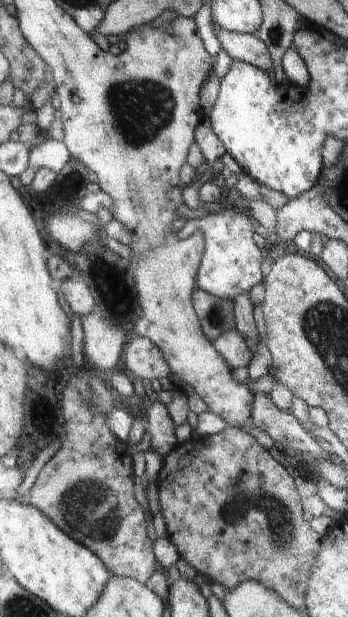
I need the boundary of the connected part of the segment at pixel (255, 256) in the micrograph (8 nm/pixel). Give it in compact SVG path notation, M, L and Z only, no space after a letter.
M220 201L224 207L220 212L208 213L201 218L187 219L181 222L181 230L177 232L180 239L189 238L195 230L203 230L203 238L205 238L204 255L202 264L198 274L198 285L201 290L208 292L216 297L222 299L234 299L241 294L248 294L255 285L263 282L263 275L261 273L261 252L253 242L253 224L247 216L239 214L233 205L227 201Z

